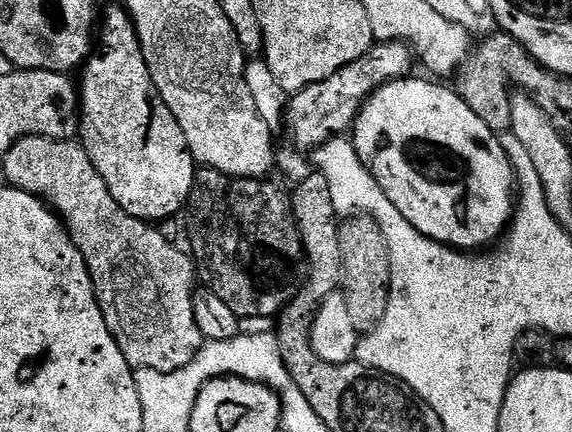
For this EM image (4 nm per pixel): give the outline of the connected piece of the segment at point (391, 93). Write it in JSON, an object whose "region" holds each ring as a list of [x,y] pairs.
{"region":[[[408,75],[400,80],[382,85],[377,92],[372,93],[364,101],[359,112],[359,118],[356,119],[353,126],[355,150],[361,159],[361,163],[373,175],[373,179],[377,179],[381,191],[385,191],[385,195],[389,195],[389,203],[393,203],[393,207],[397,207],[397,211],[401,211],[401,215],[405,215],[405,219],[409,219],[409,223],[413,223],[413,227],[417,227],[417,231],[421,231],[421,235],[425,235],[434,241],[440,241],[443,245],[449,245],[452,249],[483,251],[494,246],[510,226],[512,216],[517,208],[516,202],[513,200],[517,193],[515,172],[496,133],[488,125],[481,123],[481,119],[477,119],[477,115],[473,115],[471,108],[462,101],[454,88],[447,86],[446,89],[443,86],[446,84],[431,81],[418,81],[415,75]]]}

